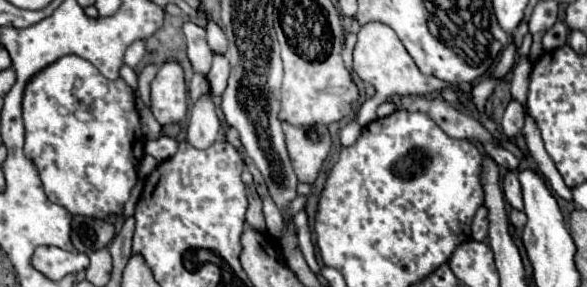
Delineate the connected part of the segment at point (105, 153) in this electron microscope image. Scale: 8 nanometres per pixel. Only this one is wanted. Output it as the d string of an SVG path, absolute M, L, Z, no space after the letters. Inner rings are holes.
M64 56L40 70L26 84L22 110L26 126L24 152L36 164L48 200L64 206L70 214L92 218L108 218L110 214L120 216L124 202L130 198L132 186L138 180L138 164L144 156L146 142L130 86L122 78L116 82L104 78L80 56Z

